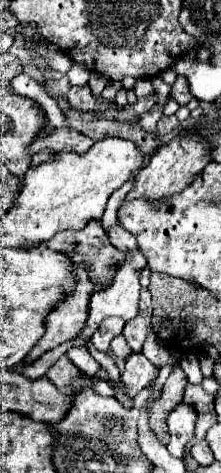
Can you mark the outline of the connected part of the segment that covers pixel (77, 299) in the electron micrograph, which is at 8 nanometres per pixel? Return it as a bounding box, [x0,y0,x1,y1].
[27,262,109,360]

